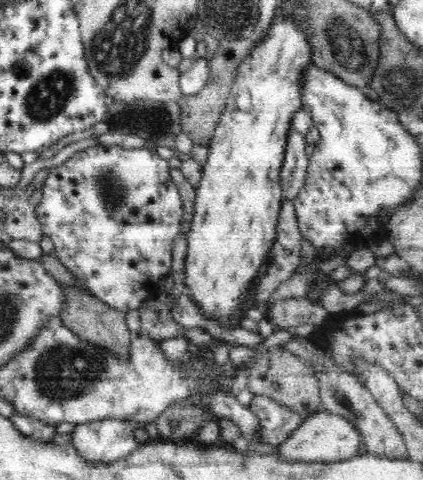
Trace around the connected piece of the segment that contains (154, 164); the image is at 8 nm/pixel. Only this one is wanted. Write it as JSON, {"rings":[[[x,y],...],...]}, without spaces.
{"rings":[[[94,146],[77,151],[73,157],[67,159],[60,167],[50,169],[49,176],[41,185],[43,197],[36,205],[36,216],[41,222],[45,236],[50,237],[54,243],[54,255],[61,261],[77,280],[81,280],[88,291],[103,303],[123,311],[125,313],[143,307],[146,301],[153,299],[162,290],[162,279],[171,271],[171,251],[173,251],[173,241],[180,232],[180,221],[183,215],[181,197],[177,192],[177,186],[171,180],[170,161],[163,159],[155,149],[149,148],[123,148],[119,146]]]}

